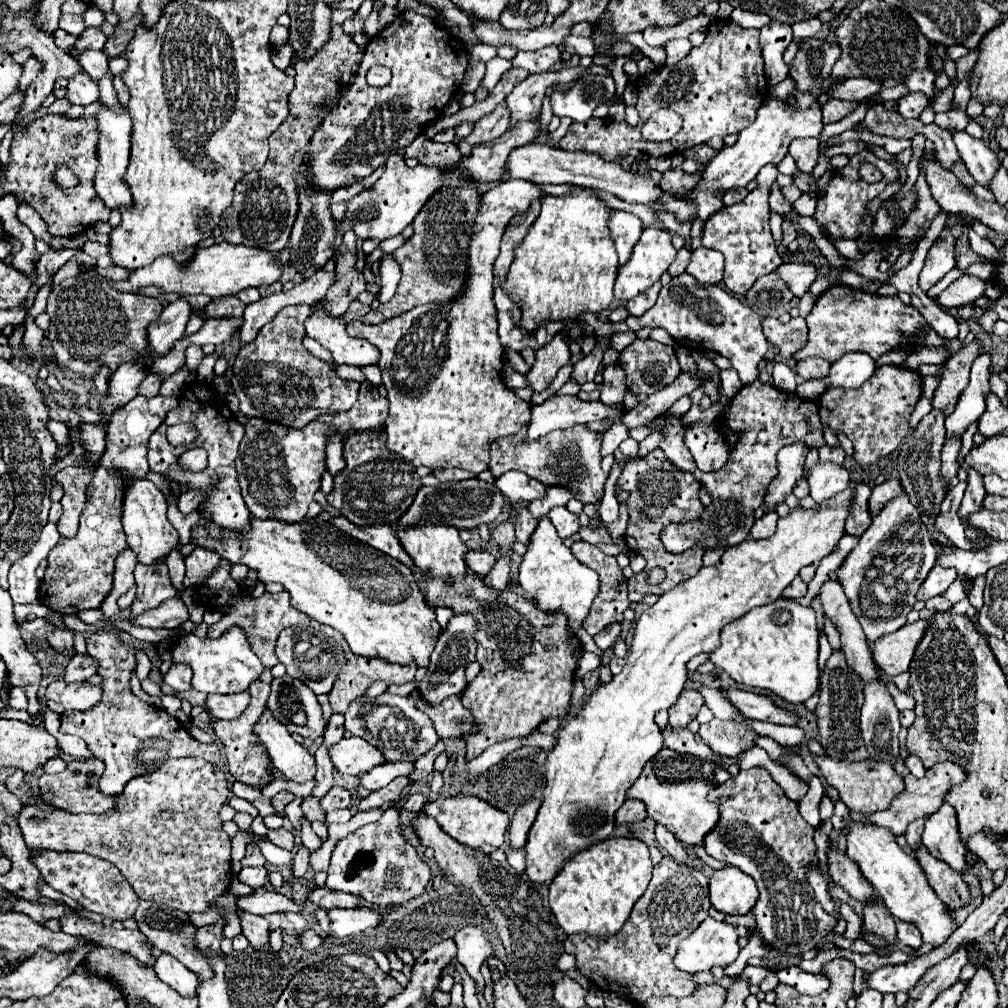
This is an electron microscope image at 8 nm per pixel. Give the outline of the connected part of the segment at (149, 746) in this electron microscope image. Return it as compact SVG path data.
M97 632L87 636L87 654L99 662L97 674L103 676L103 700L95 708L87 712L65 712L61 714L61 728L63 734L75 734L85 740L87 748L93 752L95 758L105 762L105 772L99 780L99 788L107 796L117 796L123 792L127 782L135 776L145 772L157 770L169 758L183 758L183 756L197 756L211 764L219 762L219 748L217 744L201 744L197 742L183 724L167 714L163 708L149 706L147 702L133 696L129 688L131 672L135 670L135 648L121 642L117 634Z

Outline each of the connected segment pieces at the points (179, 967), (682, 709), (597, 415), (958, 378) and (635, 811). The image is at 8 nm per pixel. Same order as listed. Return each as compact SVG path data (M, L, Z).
M161 954L155 962L155 972L159 976L159 980L163 980L165 984L169 984L171 988L175 988L181 996L185 998L195 998L195 990L197 990L197 974L191 972L189 968L185 968L181 962L177 962L173 956L169 954Z
M683 690L675 706L669 708L669 726L671 728L685 728L703 706L703 696L697 690Z
M553 396L541 406L533 406L527 438L535 440L553 430L567 430L579 422L621 418L625 412L625 404L603 404L601 400L583 402L577 396Z
M977 342L967 344L961 348L961 352L955 352L945 364L943 364L943 374L941 374L941 384L935 390L931 398L931 406L941 410L945 416L949 416L961 396L961 392L967 388L967 378L969 378L969 368L971 362L981 354L983 348Z
M627 798L625 804L617 810L617 824L623 824L623 822L637 822L637 820L645 820L647 818L647 812L645 812L645 804L641 804L641 800L633 800L633 798Z

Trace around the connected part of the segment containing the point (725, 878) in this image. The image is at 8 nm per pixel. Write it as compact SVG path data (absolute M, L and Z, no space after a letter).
M725 866L709 878L709 898L715 910L723 914L747 914L757 902L753 878L735 866Z

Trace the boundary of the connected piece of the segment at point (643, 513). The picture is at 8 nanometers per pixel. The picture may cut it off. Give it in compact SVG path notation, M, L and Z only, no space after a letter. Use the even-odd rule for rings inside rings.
M657 448L653 452L649 452L645 458L639 460L631 460L627 462L627 466L623 468L621 476L619 476L619 486L629 492L629 524L627 524L627 536L625 542L629 544L629 548L633 552L639 552L645 560L647 566L641 574L633 576L627 580L629 584L629 600L631 602L641 602L645 594L665 594L667 590L671 590L673 586L689 580L691 576L695 576L699 572L701 558L703 558L703 550L701 548L691 548L683 554L669 554L661 540L659 540L659 532L663 530L663 526L667 526L669 522L675 520L691 520L691 518L699 518L703 514L703 504L699 500L699 488L701 484L689 474L689 472L681 472L677 470L667 458L665 454ZM655 566L661 566L667 572L665 582L661 582L659 586L647 586L645 578L647 572Z

